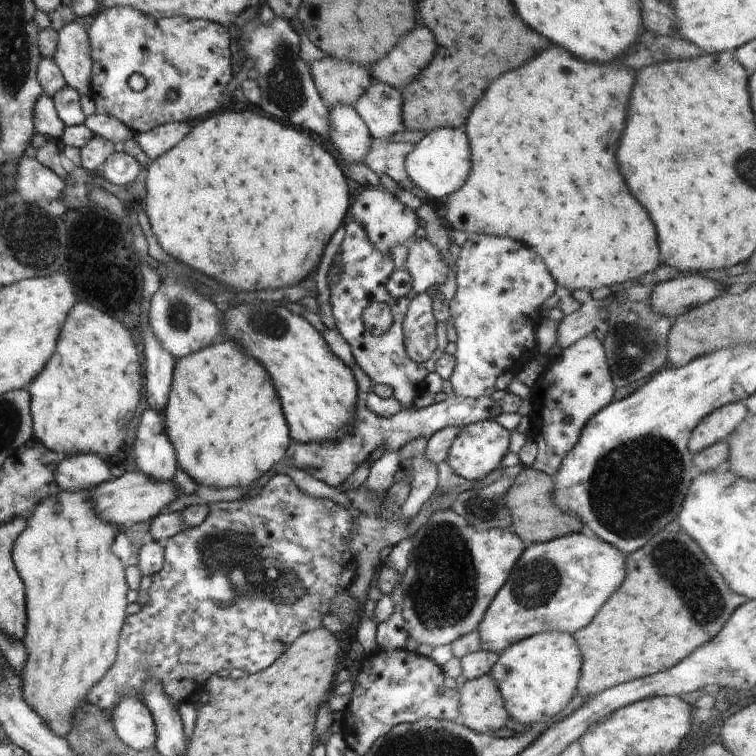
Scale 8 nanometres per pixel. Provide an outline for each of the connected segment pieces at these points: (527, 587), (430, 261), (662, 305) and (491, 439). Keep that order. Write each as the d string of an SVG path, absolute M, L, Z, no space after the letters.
M588 531L574 532L546 543L528 544L476 629L480 649L500 655L512 644L539 633L565 631L572 634L590 624L594 614L618 589L624 578L624 560L618 550Z
M413 238L407 247L404 267L412 277L414 292L418 295L443 284L452 268L444 254L440 254L440 250L432 246L427 238Z
M693 273L655 284L648 302L652 306L652 312L676 318L692 307L724 294L725 290L724 286L713 279L706 278L701 273Z
M494 419L480 420L479 422L462 427L453 439L447 462L452 471L461 478L476 481L483 480L491 473L498 474L501 461L509 452L509 432Z

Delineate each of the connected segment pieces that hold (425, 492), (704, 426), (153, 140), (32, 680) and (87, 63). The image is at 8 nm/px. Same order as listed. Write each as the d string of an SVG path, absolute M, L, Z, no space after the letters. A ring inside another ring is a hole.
M418 438L398 451L401 455L402 469L410 471L413 476L407 502L401 507L402 518L414 518L422 505L437 490L439 477L436 466L427 460L426 450L427 439Z
M742 401L713 410L692 431L688 440L688 450L695 455L711 444L728 438L748 415L748 409Z
M186 122L164 123L147 132L138 133L132 139L136 140L149 160L155 160L180 144L188 136L190 129Z
M60 490L55 496L43 499L25 520L25 528L15 539L12 559L18 570L22 583L25 585L25 610L27 624L25 627L25 636L22 640L28 654L28 661L25 663L22 676L22 691L26 703L36 712L55 732L57 736L65 735L73 728L75 710L80 705L86 703L87 693L107 674L107 671L114 664L117 658L117 647L119 635L125 622L126 608L128 600L126 599L129 586L126 582L125 567L120 560L111 552L112 544L118 534L116 526L110 522L104 521L96 512L93 506L90 490L82 491L63 491Z
M66 24L57 32L56 51L52 56L67 85L81 96L89 94L91 86L91 45L82 24Z

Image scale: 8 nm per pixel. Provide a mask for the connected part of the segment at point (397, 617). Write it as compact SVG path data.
M399 584L391 595L396 611L386 622L377 625L376 641L381 651L404 650L407 636L405 621L401 614L402 594Z

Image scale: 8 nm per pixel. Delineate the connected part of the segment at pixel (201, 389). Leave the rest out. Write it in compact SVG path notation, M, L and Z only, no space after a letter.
M228 338L219 339L209 347L199 352L175 360L174 377L164 409L164 422L169 442L174 448L177 464L184 472L198 485L226 488L231 486L248 486L250 483L260 479L269 472L274 465L285 458L289 443L291 442L290 432L283 414L280 398L278 398L272 378L268 375L265 367L249 356L238 342Z

